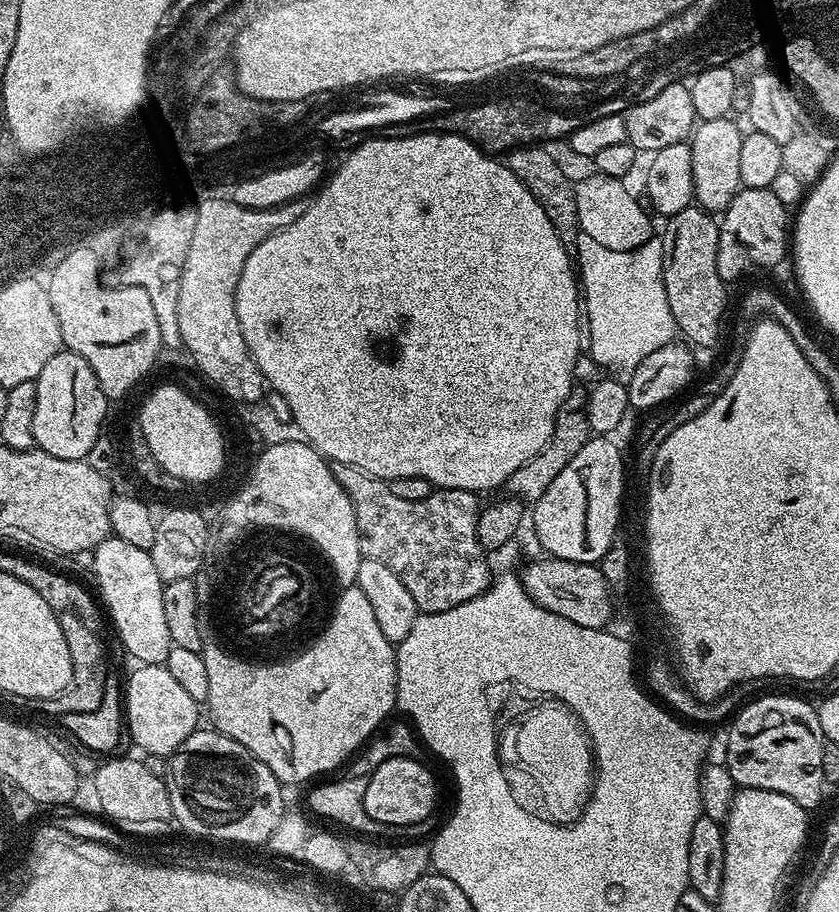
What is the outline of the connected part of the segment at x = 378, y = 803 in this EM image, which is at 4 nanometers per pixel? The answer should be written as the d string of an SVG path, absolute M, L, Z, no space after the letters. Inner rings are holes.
M411 756L390 758L390 762L382 762L378 770L367 777L366 814L374 818L374 822L382 822L388 828L407 830L411 824L420 824L432 812L436 804L436 780L432 772L419 759Z

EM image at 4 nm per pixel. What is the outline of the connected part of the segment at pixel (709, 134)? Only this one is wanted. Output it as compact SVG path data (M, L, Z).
M728 116L700 120L691 133L694 190L696 191L694 200L699 207L707 209L712 214L723 213L742 187L738 174L738 161L744 137L745 133L740 132L739 126Z

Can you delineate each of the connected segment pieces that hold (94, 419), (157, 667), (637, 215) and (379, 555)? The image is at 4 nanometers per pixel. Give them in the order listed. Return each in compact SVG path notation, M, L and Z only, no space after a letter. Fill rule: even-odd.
M61 350L42 366L42 374L36 379L37 406L34 410L34 438L35 447L46 454L54 454L54 458L66 458L67 460L83 460L87 457L90 446L100 435L104 424L104 415L108 412L110 401L104 395L104 391L98 386L98 378L94 378L94 370L78 354L67 350Z
M140 664L132 672L128 684L126 680L126 728L130 733L132 731L132 740L149 756L171 757L176 749L182 746L182 742L186 742L186 738L190 738L190 734L197 731L200 720L200 712L202 716L201 705L194 698L190 698L190 694L186 694L185 688L180 685L177 680L172 677L170 670L163 664Z
M591 174L575 183L575 205L581 232L610 250L637 249L653 239L652 222L641 204L630 194L621 179Z
M349 464L333 467L332 473L334 478L338 478L342 490L346 490L354 506L361 557L374 562L386 562L386 566L390 566L390 570L398 574L398 579L404 583L406 590L410 590L410 595L421 612L454 610L454 606L462 606L462 602L470 602L470 598L483 593L482 586L489 587L491 581L486 579L486 571L492 566L488 561L488 554L478 542L477 518L480 502L477 493L470 490L436 488L428 498L410 501L398 498L390 490L389 481L369 476L360 468Z

